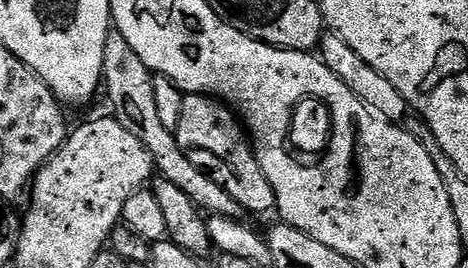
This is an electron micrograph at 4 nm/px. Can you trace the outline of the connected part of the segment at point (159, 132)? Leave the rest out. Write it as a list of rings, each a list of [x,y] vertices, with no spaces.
[[[109,32],[104,52],[102,85],[106,93],[108,89],[108,101],[112,104],[113,110],[111,109],[111,112],[116,120],[122,123],[122,127],[126,127],[126,131],[130,131],[130,135],[142,139],[146,151],[150,151],[152,156],[155,172],[163,180],[174,183],[174,187],[178,187],[178,191],[186,191],[186,195],[190,195],[192,202],[205,214],[217,217],[243,218],[245,211],[242,206],[234,199],[230,199],[230,195],[226,195],[226,191],[222,191],[222,187],[218,187],[218,183],[214,183],[214,179],[206,176],[189,159],[184,148],[176,142],[175,132],[166,128],[165,124],[161,122],[154,99],[153,76],[152,70],[146,67],[146,63],[142,63],[138,51],[134,51],[134,47],[130,47],[130,43],[120,33]]]

